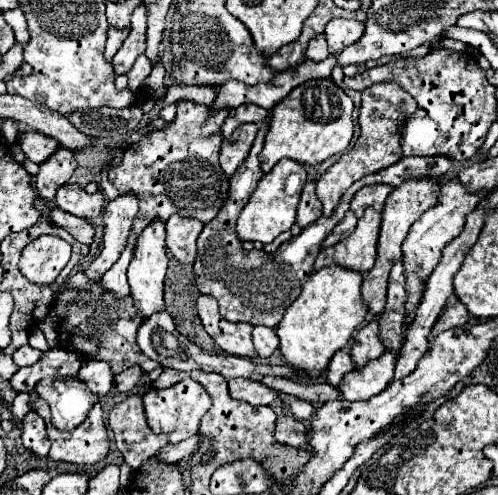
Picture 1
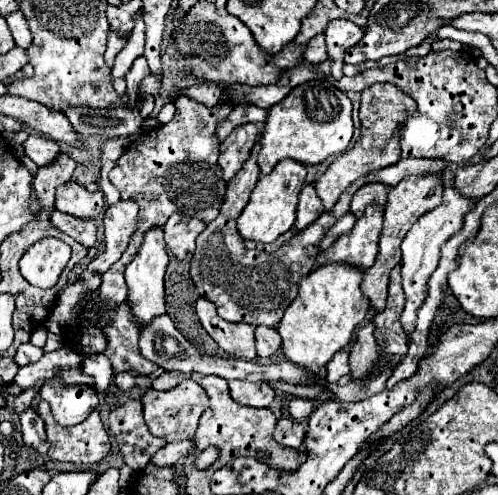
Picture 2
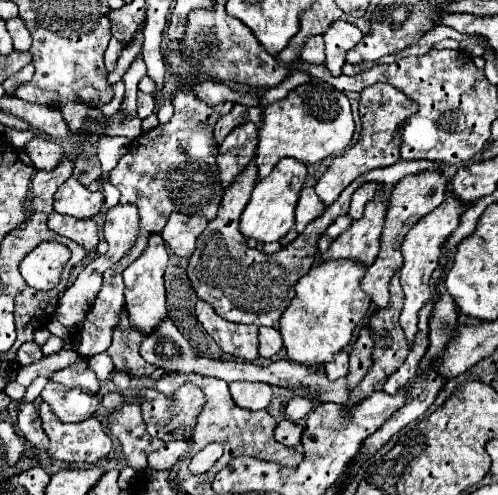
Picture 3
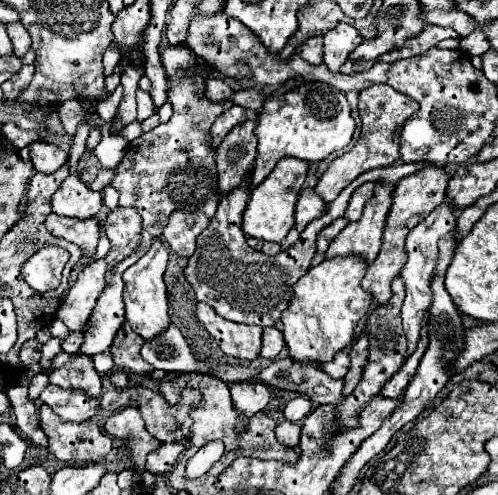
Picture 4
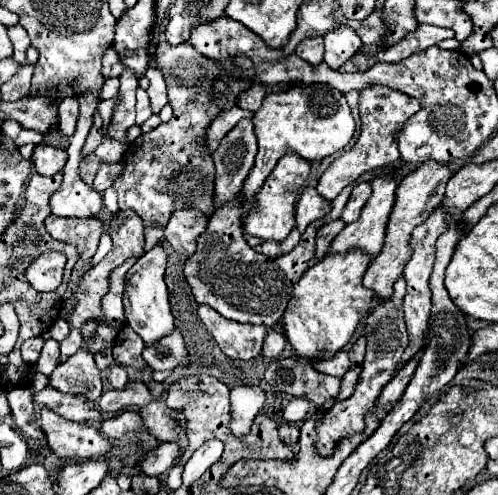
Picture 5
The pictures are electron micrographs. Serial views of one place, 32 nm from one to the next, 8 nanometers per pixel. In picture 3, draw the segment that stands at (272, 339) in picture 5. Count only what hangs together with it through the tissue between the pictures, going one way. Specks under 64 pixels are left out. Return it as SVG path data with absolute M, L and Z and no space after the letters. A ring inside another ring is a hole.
M260 328L260 356L270 358L282 348L282 336L276 328Z

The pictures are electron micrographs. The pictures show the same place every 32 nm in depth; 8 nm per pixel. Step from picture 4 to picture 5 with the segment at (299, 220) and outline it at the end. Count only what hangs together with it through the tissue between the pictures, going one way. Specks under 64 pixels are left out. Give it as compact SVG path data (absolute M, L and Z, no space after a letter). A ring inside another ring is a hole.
M304 188L296 208L296 228L304 234L312 222L322 220L324 216L328 216L330 210L332 210L332 202L324 200L316 192L316 188Z

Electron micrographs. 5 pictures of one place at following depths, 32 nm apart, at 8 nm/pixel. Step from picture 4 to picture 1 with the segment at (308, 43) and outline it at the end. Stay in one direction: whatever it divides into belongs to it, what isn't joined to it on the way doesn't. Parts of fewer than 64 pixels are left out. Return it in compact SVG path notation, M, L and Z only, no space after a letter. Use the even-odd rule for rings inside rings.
M324 34L314 36L306 48L306 58L320 62L320 60L326 60L328 56L330 56L330 52L328 52L328 44L326 44Z

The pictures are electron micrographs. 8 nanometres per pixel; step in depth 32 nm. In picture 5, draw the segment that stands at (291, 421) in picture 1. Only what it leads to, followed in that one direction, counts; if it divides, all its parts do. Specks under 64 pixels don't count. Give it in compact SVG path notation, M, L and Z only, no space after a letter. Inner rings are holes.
M284 424L280 430L280 440L284 442L284 444L288 444L288 446L294 446L296 442L298 442L298 436L300 436L300 430L296 428L296 426L292 426L292 424Z

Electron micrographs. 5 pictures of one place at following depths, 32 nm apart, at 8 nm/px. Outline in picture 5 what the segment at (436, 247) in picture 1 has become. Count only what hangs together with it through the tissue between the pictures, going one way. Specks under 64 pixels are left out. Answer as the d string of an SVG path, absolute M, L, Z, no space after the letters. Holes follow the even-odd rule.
M436 208L428 220L418 226L414 232L412 232L412 258L410 262L406 264L406 270L404 270L404 278L406 278L406 284L408 284L408 292L404 296L404 314L406 314L406 326L408 326L408 336L410 336L410 344L406 348L406 352L402 354L400 358L400 364L398 368L402 368L408 360L412 360L412 356L422 350L426 346L426 330L428 330L428 320L430 320L430 288L428 288L428 280L430 280L430 274L432 274L432 266L434 266L434 256L436 256L436 240L440 234L444 234L452 224L452 216L448 216L442 208Z

